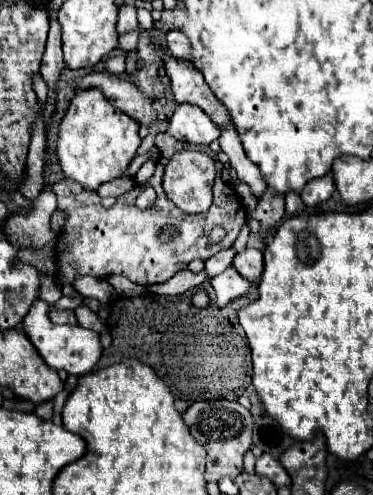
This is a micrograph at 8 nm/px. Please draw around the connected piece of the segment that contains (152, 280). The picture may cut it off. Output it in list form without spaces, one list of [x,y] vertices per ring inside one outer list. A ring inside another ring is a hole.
[[[165,132],[157,134],[155,144],[161,150],[161,158],[157,160],[155,174],[151,176],[149,186],[155,188],[157,200],[147,210],[139,210],[135,206],[135,198],[139,196],[141,186],[135,186],[131,192],[117,198],[115,206],[107,210],[101,206],[101,198],[95,192],[85,190],[83,186],[79,186],[77,182],[73,182],[69,178],[61,180],[57,184],[51,184],[51,190],[57,196],[59,208],[69,212],[65,230],[59,236],[57,246],[55,246],[57,266],[61,270],[61,276],[67,282],[73,282],[77,276],[107,278],[113,274],[121,274],[141,286],[159,284],[159,282],[169,280],[169,276],[173,276],[175,272],[187,268],[187,264],[191,260],[195,260],[195,258],[207,260],[207,250],[209,250],[209,258],[211,258],[221,248],[229,248],[235,242],[239,230],[243,228],[243,224],[247,220],[247,214],[245,214],[245,208],[243,208],[237,192],[221,180],[223,164],[217,160],[217,178],[215,178],[215,186],[213,186],[211,208],[201,214],[187,214],[187,212],[179,210],[165,196],[165,192],[161,188],[161,178],[163,178],[165,162],[177,150],[193,148],[193,144],[175,140],[173,136],[169,136]],[[213,226],[225,226],[225,232],[227,232],[225,238],[217,244],[209,242],[209,232]]]

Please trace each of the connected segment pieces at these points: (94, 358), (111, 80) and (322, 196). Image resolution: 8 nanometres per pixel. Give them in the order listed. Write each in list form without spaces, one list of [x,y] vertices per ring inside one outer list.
[[[40,299],[34,301],[25,320],[23,320],[25,334],[29,336],[29,340],[33,342],[33,346],[41,354],[41,358],[47,362],[47,366],[57,368],[57,370],[65,370],[67,374],[75,374],[75,376],[89,374],[101,358],[99,334],[93,330],[81,328],[81,326],[57,326],[49,320],[48,309],[49,305],[45,301]]]
[[[95,72],[95,74],[89,74],[75,82],[77,82],[79,90],[99,88],[111,100],[111,104],[115,104],[115,108],[129,114],[141,126],[149,126],[157,120],[157,112],[153,108],[153,98],[143,94],[139,90],[139,86],[133,84],[131,80],[117,78],[107,72],[105,74]]]
[[[323,176],[323,178],[315,178],[311,182],[307,182],[307,186],[301,190],[301,200],[305,202],[305,206],[315,206],[317,202],[327,200],[335,190],[333,184],[333,176]]]

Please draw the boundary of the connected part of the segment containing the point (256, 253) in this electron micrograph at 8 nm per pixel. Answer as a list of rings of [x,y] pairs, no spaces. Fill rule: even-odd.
[[[245,248],[233,258],[233,268],[247,280],[259,280],[263,272],[263,252],[255,248]]]

